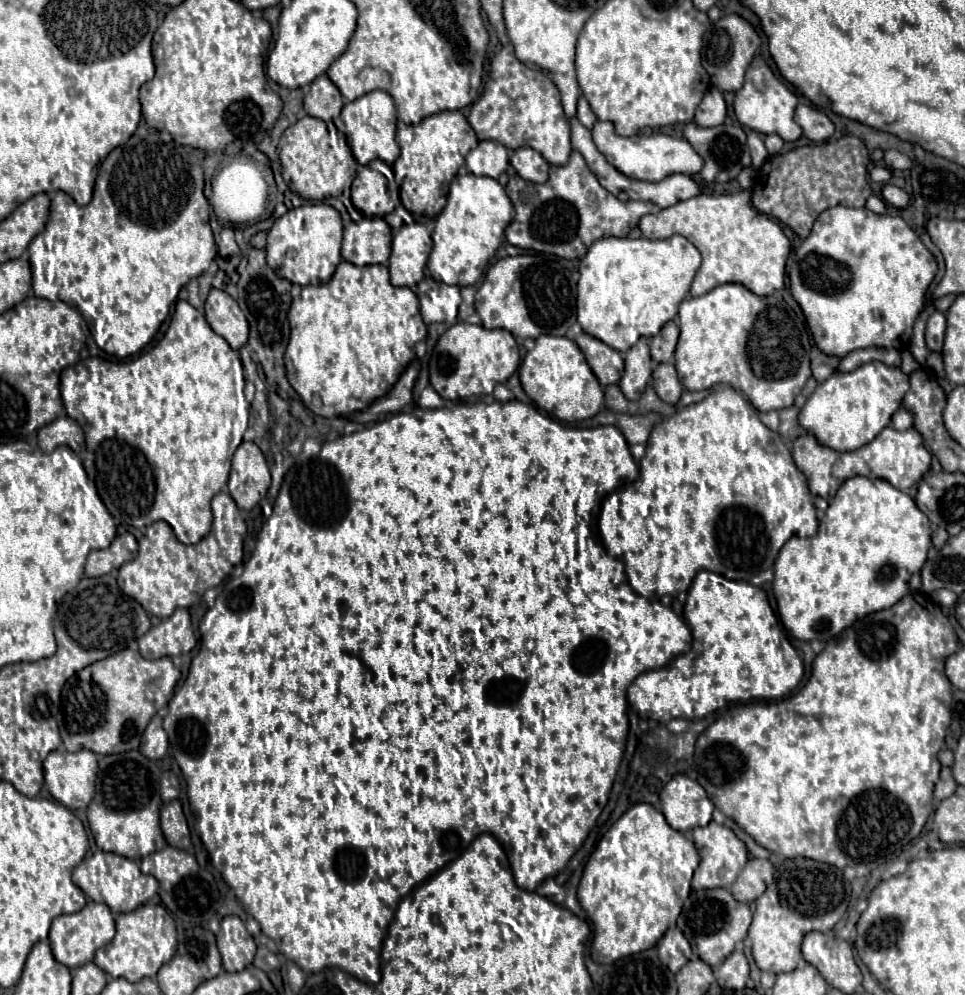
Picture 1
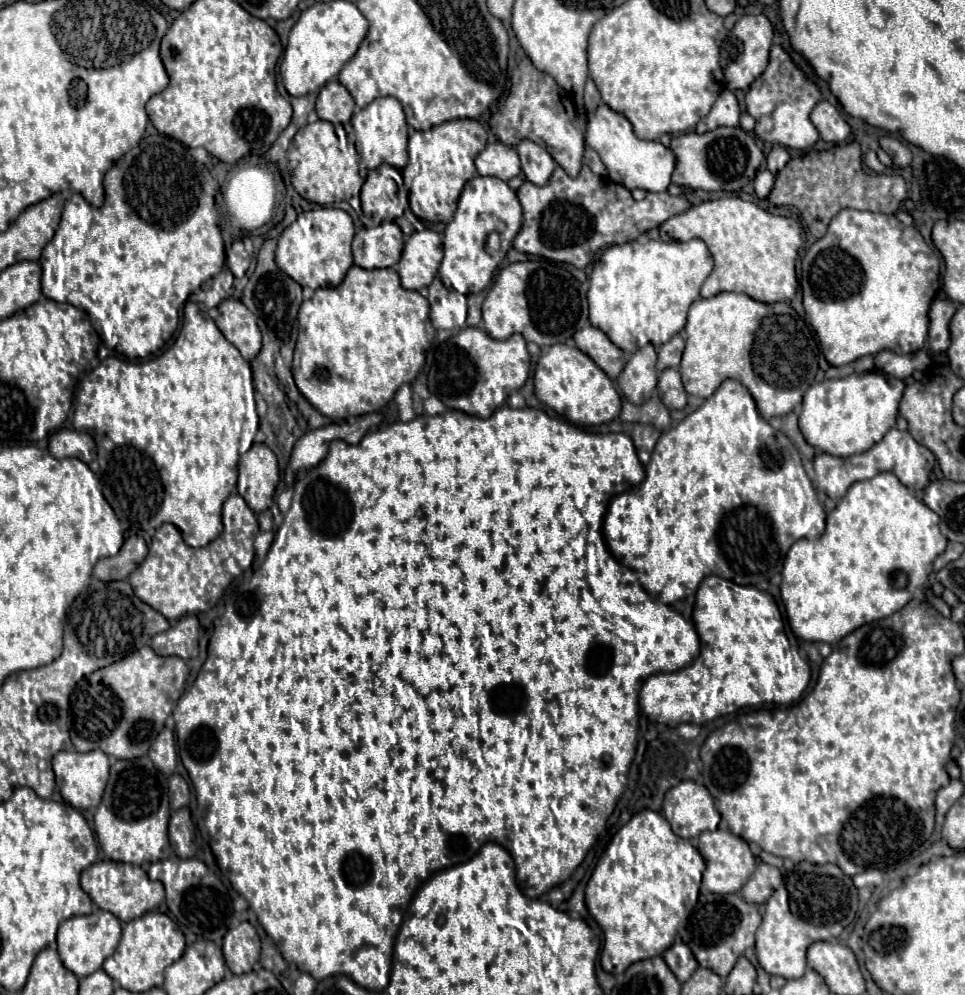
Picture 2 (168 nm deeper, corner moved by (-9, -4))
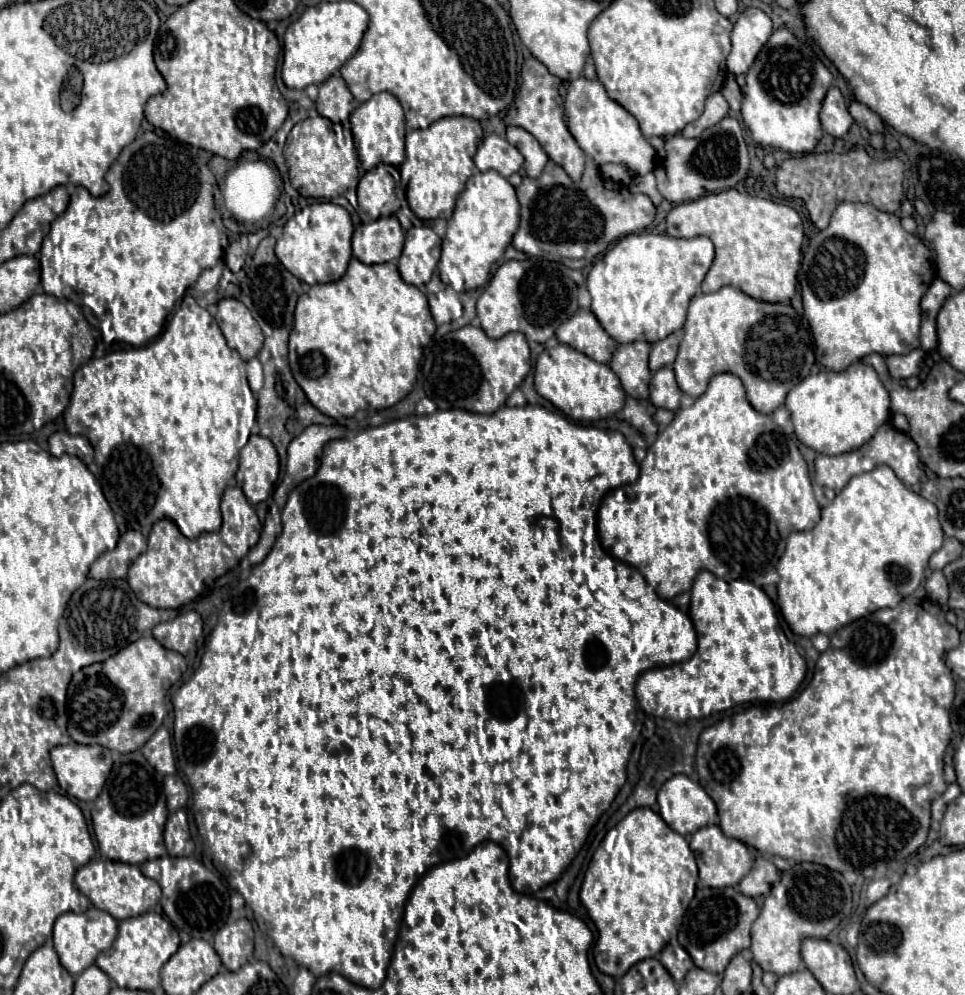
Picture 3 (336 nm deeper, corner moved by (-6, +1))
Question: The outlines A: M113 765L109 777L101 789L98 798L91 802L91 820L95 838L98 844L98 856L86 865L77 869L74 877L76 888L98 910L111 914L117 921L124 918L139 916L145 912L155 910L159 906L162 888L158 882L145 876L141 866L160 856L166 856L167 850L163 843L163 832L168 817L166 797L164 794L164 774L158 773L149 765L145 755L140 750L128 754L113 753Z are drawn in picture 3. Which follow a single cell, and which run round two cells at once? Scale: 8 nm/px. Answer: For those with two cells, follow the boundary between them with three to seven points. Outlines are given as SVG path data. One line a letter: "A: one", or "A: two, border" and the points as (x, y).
A: two, border (98, 857), (125, 861), (140, 866)

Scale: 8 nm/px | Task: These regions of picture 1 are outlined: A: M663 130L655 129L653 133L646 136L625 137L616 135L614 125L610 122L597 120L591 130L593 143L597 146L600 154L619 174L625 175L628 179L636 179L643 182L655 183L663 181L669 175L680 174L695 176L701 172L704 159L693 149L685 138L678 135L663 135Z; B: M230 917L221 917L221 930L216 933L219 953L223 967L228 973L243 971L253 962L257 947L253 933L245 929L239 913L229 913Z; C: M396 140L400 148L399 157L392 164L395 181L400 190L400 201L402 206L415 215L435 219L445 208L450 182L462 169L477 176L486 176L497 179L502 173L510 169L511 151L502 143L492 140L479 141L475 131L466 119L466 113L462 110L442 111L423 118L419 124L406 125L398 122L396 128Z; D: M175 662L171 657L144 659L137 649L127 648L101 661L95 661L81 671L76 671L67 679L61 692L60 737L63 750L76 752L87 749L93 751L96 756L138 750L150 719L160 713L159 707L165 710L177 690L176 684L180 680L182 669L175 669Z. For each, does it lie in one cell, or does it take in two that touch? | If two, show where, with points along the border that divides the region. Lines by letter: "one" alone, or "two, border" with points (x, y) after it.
A: one
B: one
C: two, border (479, 141), (464, 157), (463, 168)
D: one

